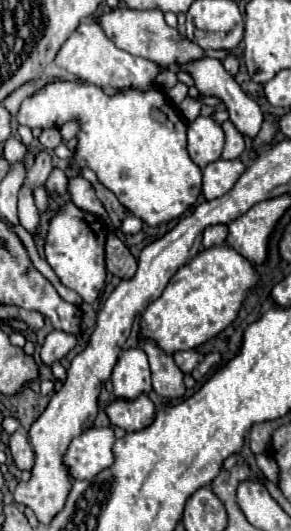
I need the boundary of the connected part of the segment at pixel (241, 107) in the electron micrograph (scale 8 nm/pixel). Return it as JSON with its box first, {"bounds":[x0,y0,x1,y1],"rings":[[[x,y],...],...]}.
{"bounds":[178,56,264,138],"rings":[[[202,56],[202,58],[190,60],[190,62],[178,64],[178,68],[180,68],[182,72],[186,72],[186,74],[192,76],[194,86],[198,88],[198,92],[200,92],[202,96],[216,96],[216,98],[226,106],[232,124],[234,124],[244,136],[254,138],[254,136],[260,132],[260,126],[262,126],[262,120],[264,120],[260,106],[258,106],[252,98],[248,98],[248,96],[242,92],[240,84],[238,84],[238,82],[226,72],[226,68],[222,66],[222,60],[210,58],[210,56]]]}

